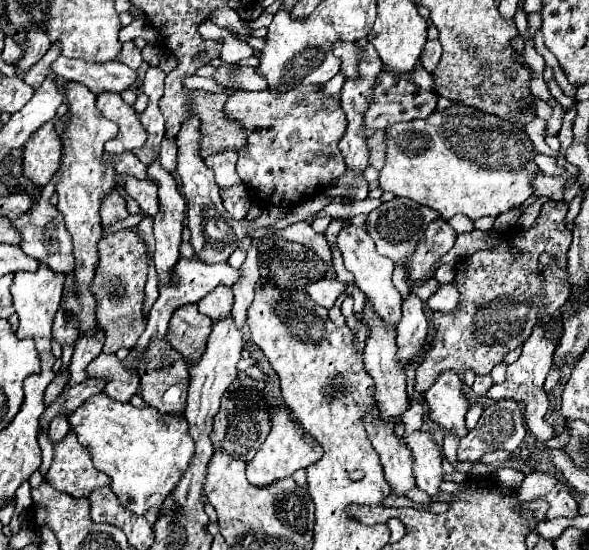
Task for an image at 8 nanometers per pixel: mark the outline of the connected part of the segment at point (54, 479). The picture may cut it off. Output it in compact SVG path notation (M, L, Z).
M73 429L61 445L55 445L55 457L49 473L45 473L45 481L73 497L89 497L93 489L109 487L109 475L93 469L89 449L77 441Z

